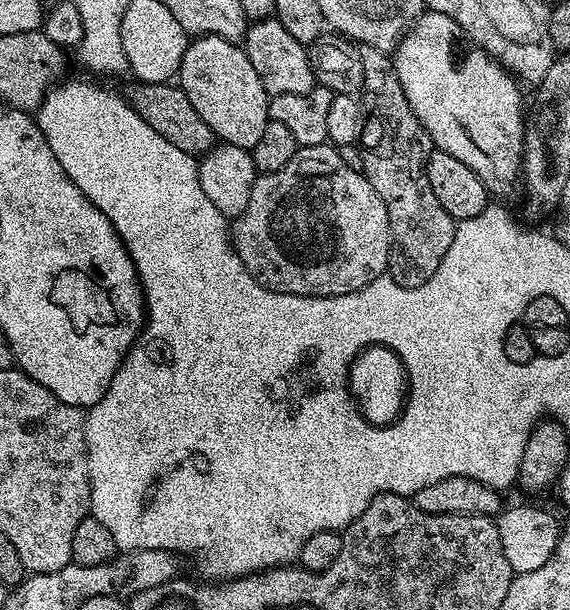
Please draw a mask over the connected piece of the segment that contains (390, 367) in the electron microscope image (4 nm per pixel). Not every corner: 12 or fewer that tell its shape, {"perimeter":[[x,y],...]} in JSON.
{"perimeter":[[373,340],[348,364],[351,408],[386,431],[414,391],[405,356]]}

